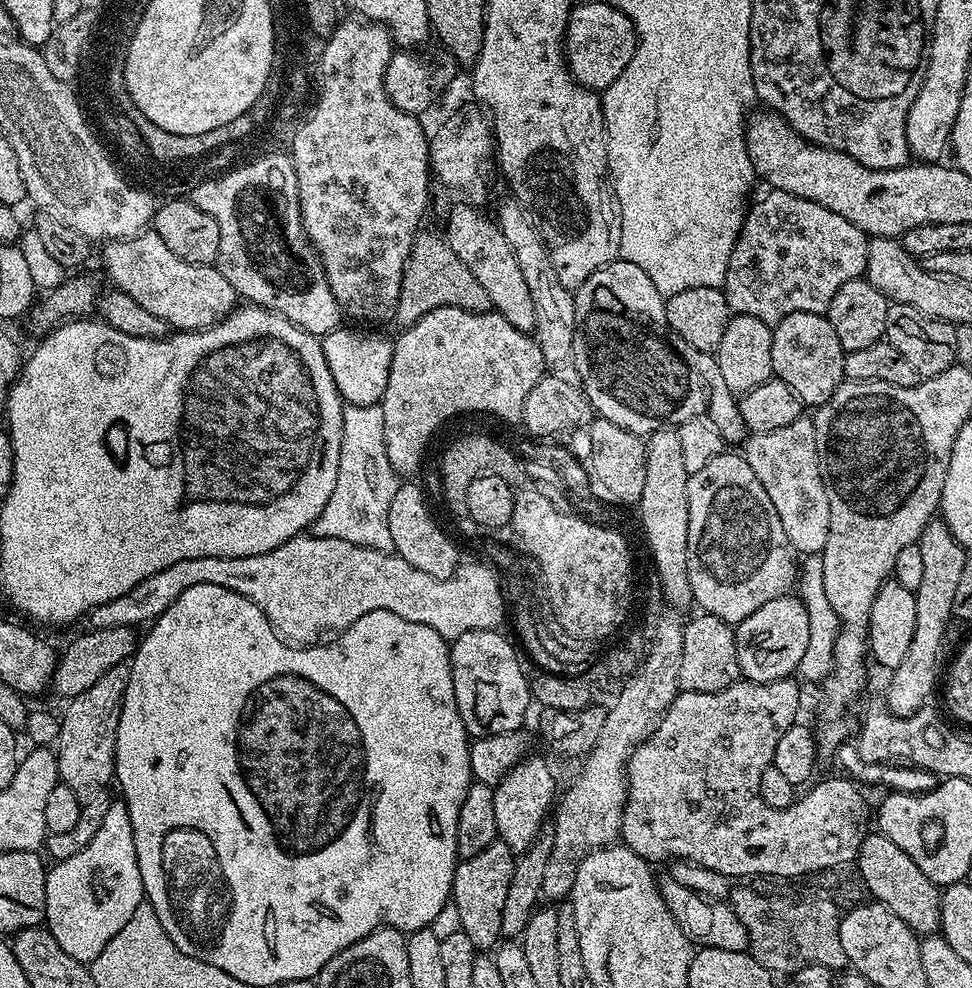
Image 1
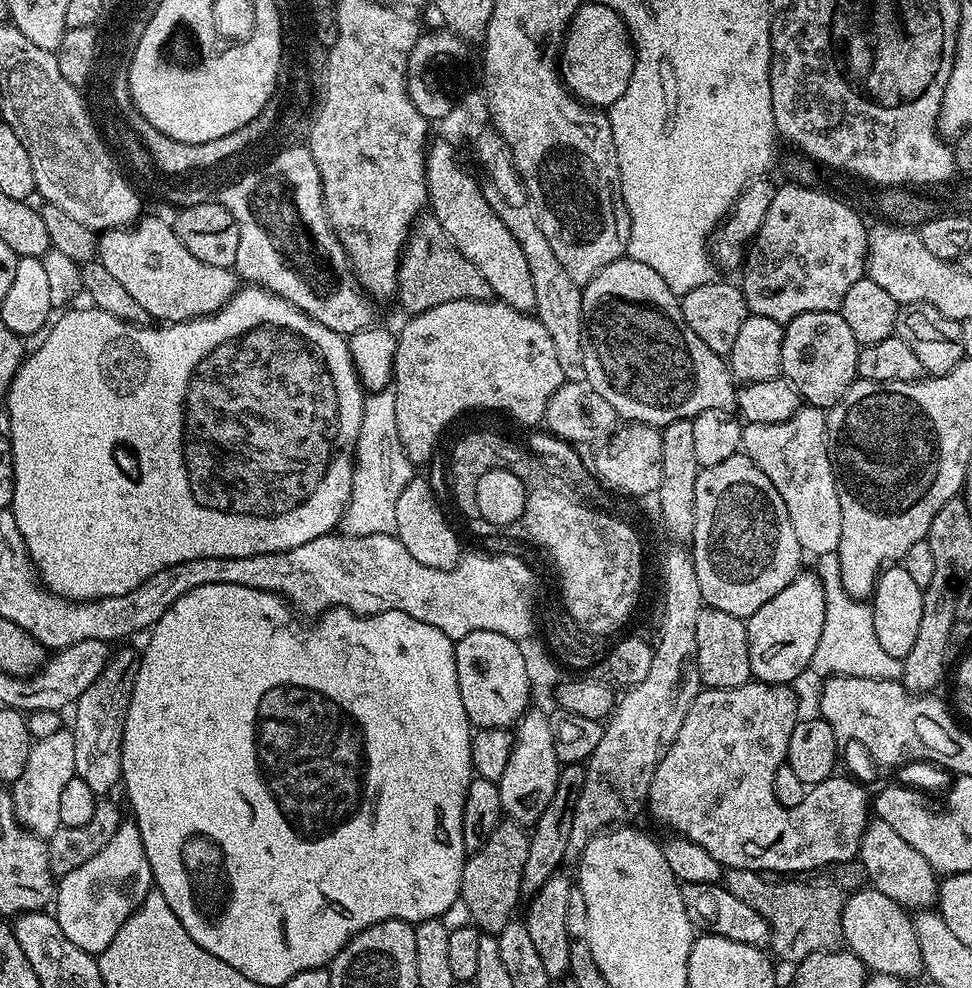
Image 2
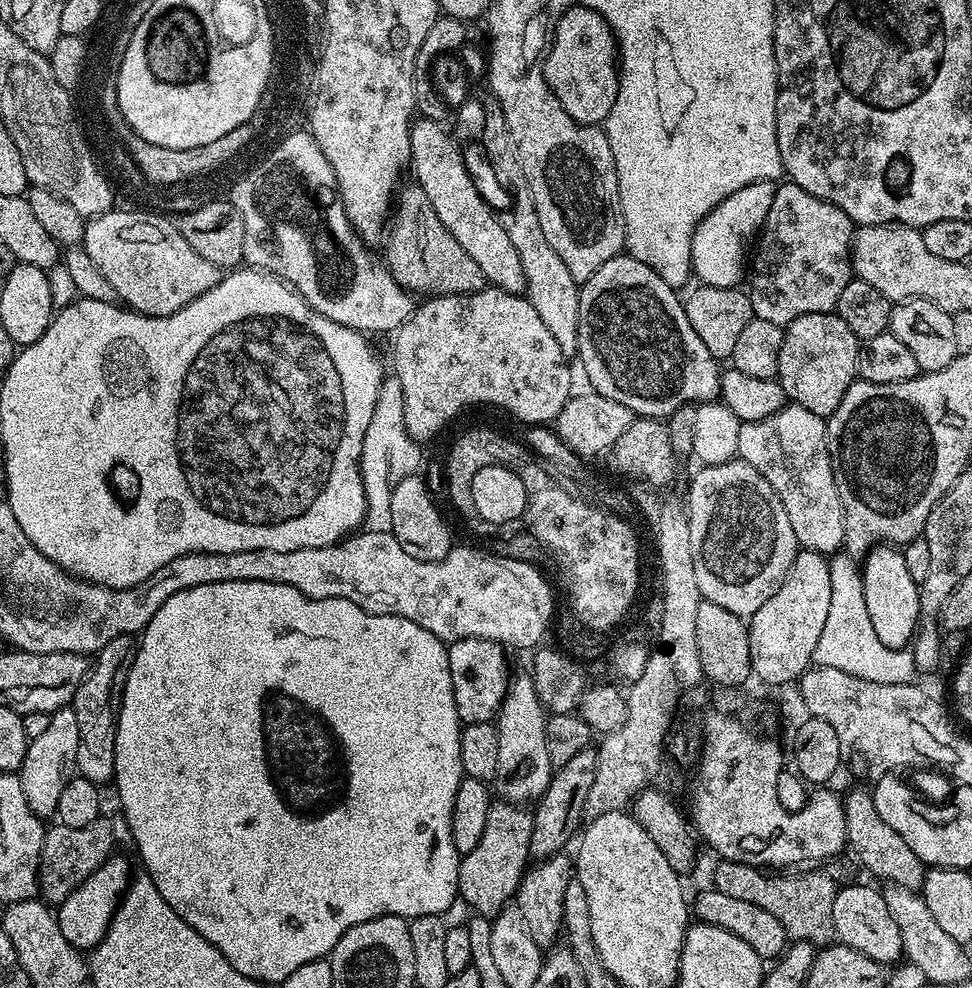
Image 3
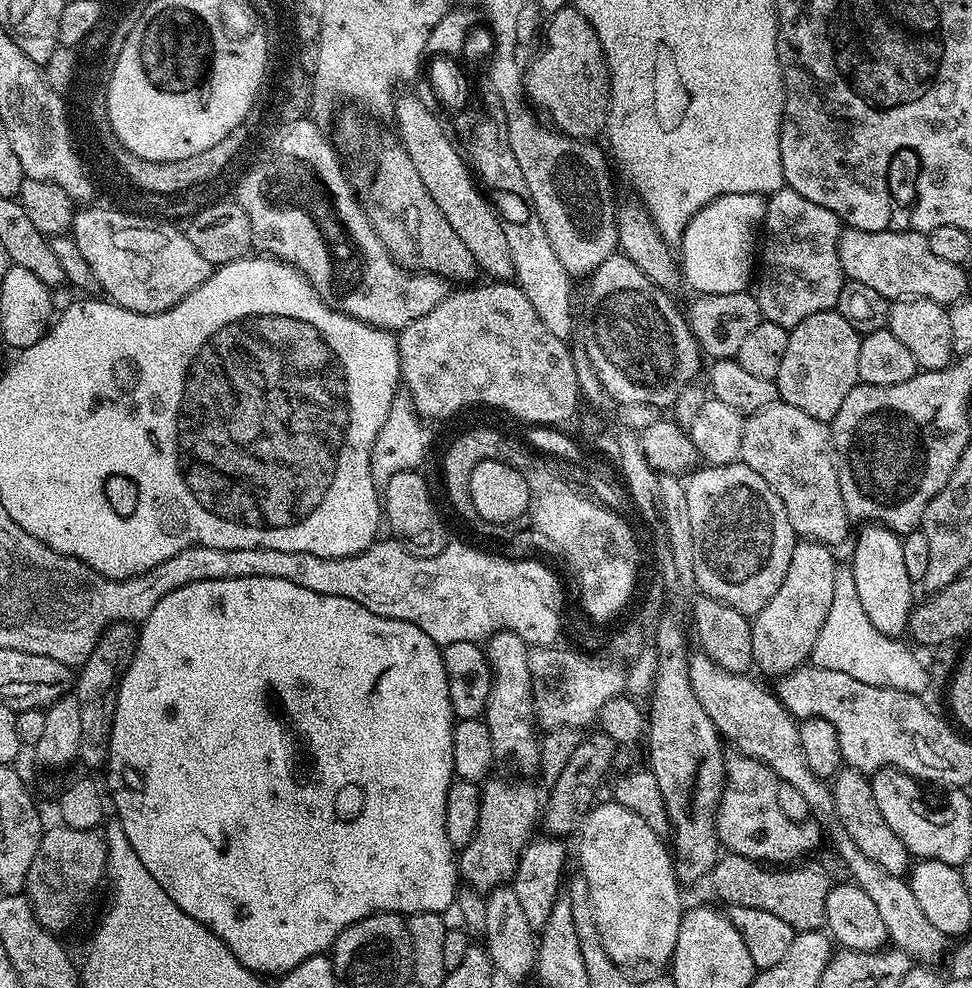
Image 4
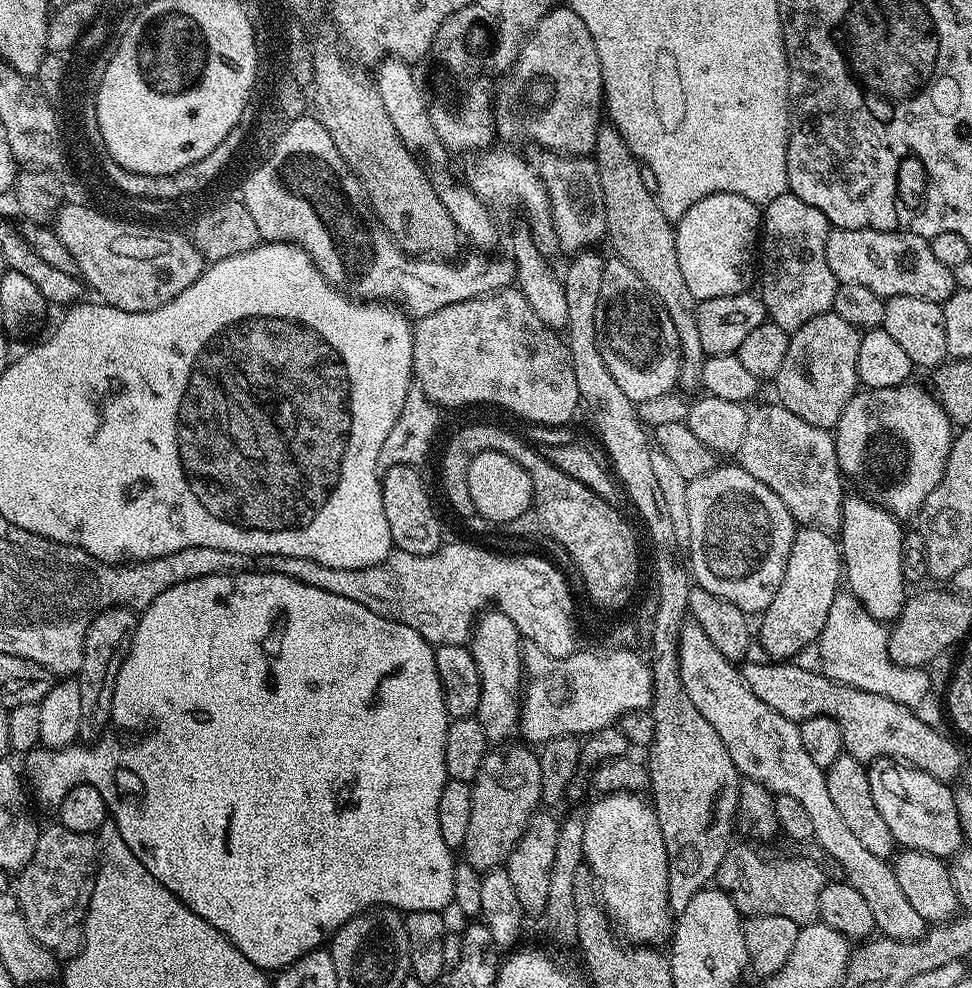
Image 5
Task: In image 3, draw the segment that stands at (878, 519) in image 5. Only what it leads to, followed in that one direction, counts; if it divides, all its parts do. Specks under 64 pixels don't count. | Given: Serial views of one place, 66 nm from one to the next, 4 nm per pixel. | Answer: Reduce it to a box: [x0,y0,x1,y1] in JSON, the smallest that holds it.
[862,546,920,648]

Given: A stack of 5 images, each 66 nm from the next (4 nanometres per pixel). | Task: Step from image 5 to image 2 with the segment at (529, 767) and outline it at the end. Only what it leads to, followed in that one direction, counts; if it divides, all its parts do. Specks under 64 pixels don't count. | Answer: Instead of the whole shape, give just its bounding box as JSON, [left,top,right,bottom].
[460,822,529,934]

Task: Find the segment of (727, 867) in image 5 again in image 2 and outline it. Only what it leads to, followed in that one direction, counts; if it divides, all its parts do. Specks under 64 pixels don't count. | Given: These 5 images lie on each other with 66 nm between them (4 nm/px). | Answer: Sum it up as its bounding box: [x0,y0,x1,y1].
[722,868,845,966]

